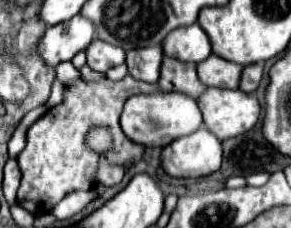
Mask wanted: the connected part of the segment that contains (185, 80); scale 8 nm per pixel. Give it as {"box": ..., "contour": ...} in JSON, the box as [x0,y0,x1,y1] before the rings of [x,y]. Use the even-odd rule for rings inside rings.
{"box":[158,56,208,98],"contour":[[[164,56],[158,88],[168,92],[174,88],[174,92],[190,92],[190,96],[198,98],[208,86],[200,82],[194,62],[180,62],[176,58]]]}

